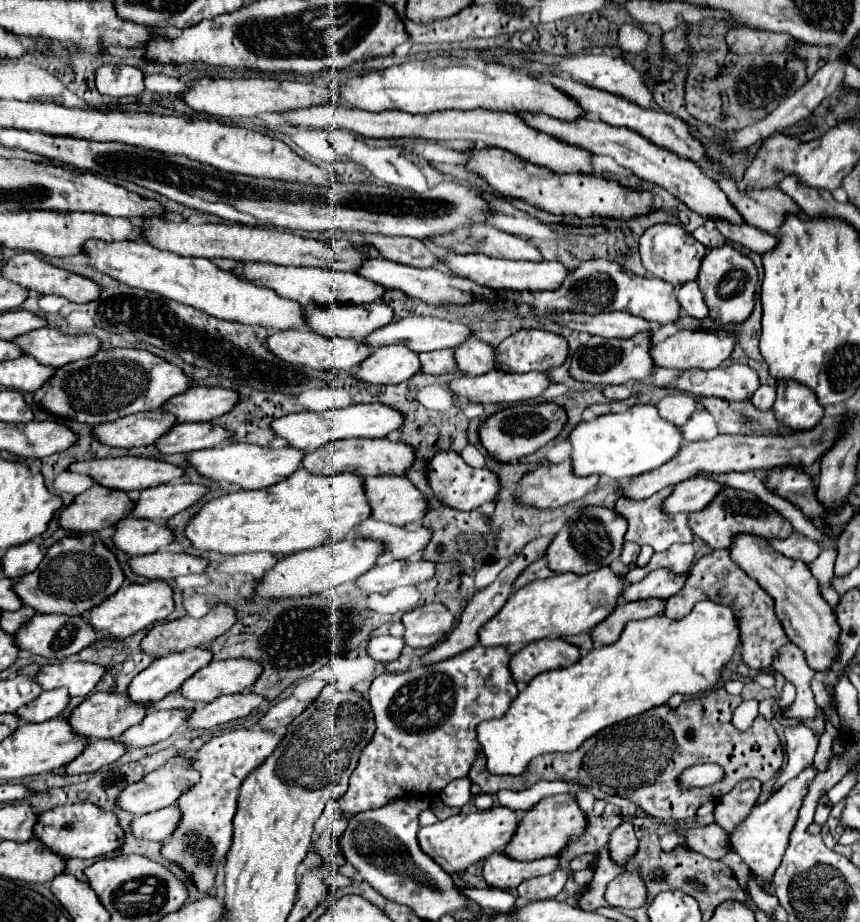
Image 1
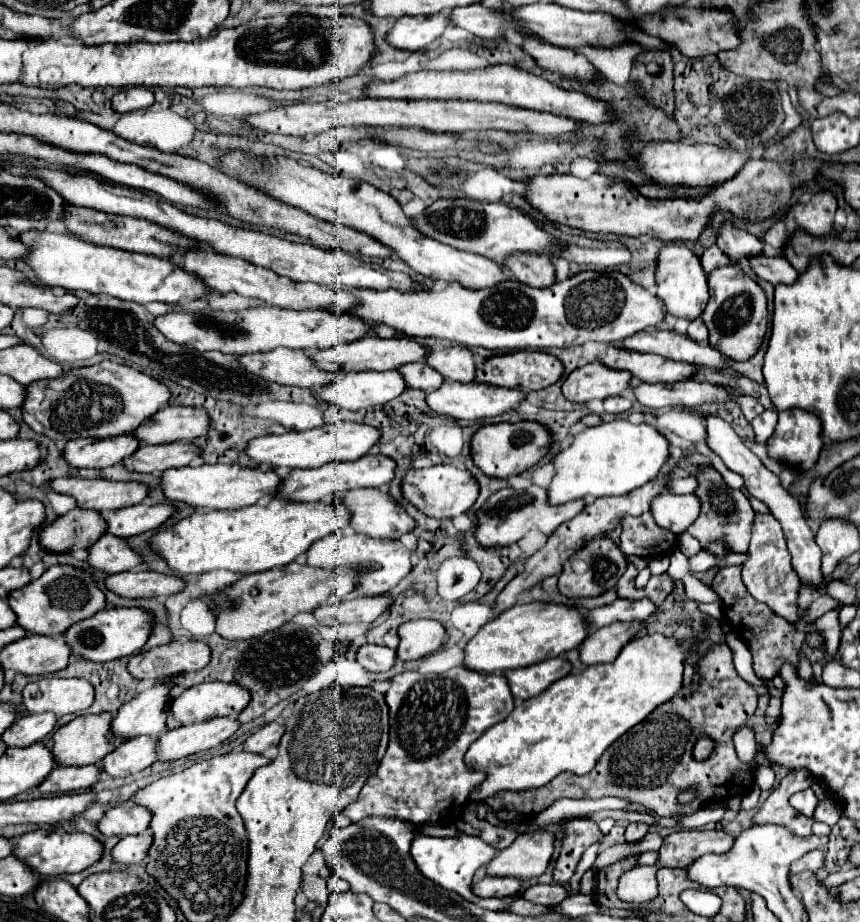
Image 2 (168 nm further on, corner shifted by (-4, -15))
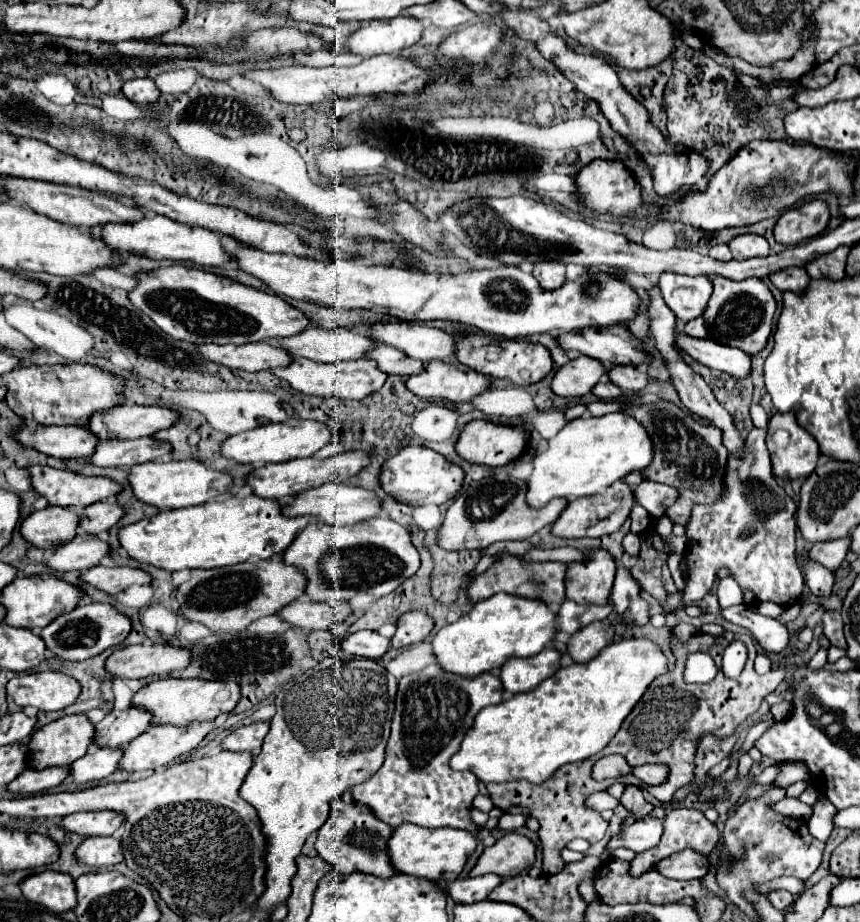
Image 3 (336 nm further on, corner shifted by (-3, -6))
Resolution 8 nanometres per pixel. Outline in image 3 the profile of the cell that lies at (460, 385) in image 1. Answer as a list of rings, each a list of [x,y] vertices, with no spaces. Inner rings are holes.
[[[431,360],[421,374],[405,378],[405,386],[419,398],[445,398],[451,402],[469,402],[489,388],[489,378],[461,362]]]

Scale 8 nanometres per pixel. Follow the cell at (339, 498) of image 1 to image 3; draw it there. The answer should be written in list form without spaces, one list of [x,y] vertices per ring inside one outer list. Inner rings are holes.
[[[251,494],[247,498],[231,496],[219,502],[179,510],[161,510],[153,518],[121,528],[117,536],[121,548],[125,548],[133,560],[167,572],[177,572],[185,568],[223,568],[283,554],[299,530],[303,530],[303,526],[307,526],[311,520],[313,518],[309,516],[287,518],[281,514],[277,500],[257,498]]]

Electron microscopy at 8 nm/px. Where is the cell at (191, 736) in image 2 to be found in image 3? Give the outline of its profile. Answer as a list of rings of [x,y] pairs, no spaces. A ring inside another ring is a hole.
[[[193,722],[191,726],[179,728],[179,726],[151,726],[141,736],[131,740],[123,748],[123,758],[119,762],[119,770],[125,772],[155,772],[163,766],[167,766],[171,760],[175,760],[181,754],[191,752],[197,748],[197,744],[215,728],[215,722]]]

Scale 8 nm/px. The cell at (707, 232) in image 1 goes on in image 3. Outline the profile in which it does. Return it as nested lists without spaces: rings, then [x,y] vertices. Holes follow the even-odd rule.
[[[727,244],[713,246],[713,248],[709,250],[709,256],[711,256],[711,258],[715,258],[715,260],[723,260],[723,262],[729,262],[729,260],[733,260],[733,256],[731,256],[731,250],[729,250],[729,246],[727,246]]]

